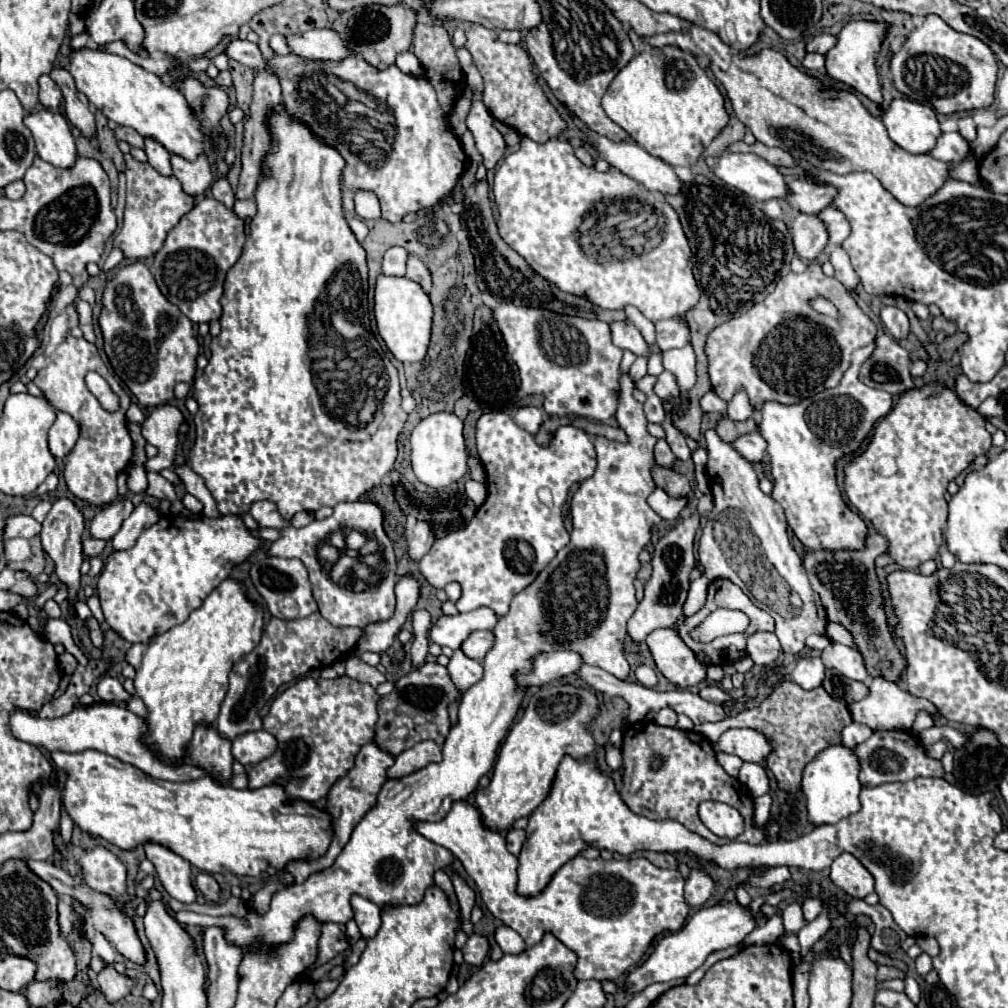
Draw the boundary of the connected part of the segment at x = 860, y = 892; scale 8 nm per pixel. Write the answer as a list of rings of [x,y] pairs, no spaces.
[[[841,853],[833,861],[831,879],[839,889],[855,899],[863,899],[865,895],[873,893],[875,887],[875,879],[871,877],[871,873],[851,853]]]

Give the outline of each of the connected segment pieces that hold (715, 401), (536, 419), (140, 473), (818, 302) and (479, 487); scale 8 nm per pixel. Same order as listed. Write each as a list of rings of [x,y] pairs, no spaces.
[[[713,391],[705,393],[701,399],[701,409],[703,411],[725,411],[725,401],[721,397],[717,397]]]
[[[519,407],[519,409],[515,409],[513,413],[511,413],[511,419],[521,427],[521,429],[525,429],[525,431],[529,431],[531,435],[535,435],[537,433],[537,429],[539,429],[539,425],[543,423],[543,419],[545,419],[545,413],[541,411],[541,409],[537,409],[537,407]]]
[[[133,466],[128,473],[127,485],[132,493],[146,491],[148,480],[145,469],[139,466]]]
[[[815,299],[815,301],[811,301],[811,305],[813,305],[813,309],[817,309],[819,313],[825,313],[825,315],[837,317],[837,309],[835,309],[833,303],[827,301],[827,299]]]
[[[467,479],[465,481],[465,493],[475,505],[481,505],[487,499],[487,485],[473,481],[473,479]]]

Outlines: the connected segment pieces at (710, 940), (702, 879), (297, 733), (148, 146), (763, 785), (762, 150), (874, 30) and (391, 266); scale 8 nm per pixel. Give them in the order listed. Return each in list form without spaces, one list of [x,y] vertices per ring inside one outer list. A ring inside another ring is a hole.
[[[731,901],[731,905],[715,903],[709,907],[701,907],[689,921],[683,925],[681,931],[671,933],[659,941],[651,957],[639,965],[635,971],[629,973],[627,977],[627,987],[631,987],[635,993],[643,991],[647,985],[655,981],[675,981],[675,979],[685,979],[691,971],[701,967],[705,959],[721,949],[727,949],[731,945],[739,945],[755,927],[757,927],[757,917],[753,915],[751,907],[743,907],[739,901]]]
[[[693,869],[687,883],[685,883],[685,901],[691,907],[698,907],[710,898],[714,889],[714,882],[702,869]]]
[[[347,675],[331,681],[307,677],[287,687],[273,701],[267,717],[263,717],[263,729],[277,737],[277,751],[247,769],[249,789],[271,785],[277,777],[291,775],[291,781],[285,785],[289,797],[299,797],[309,803],[325,797],[331,785],[353,767],[359,749],[373,741],[379,719],[377,701],[375,687]]]
[[[145,139],[145,153],[151,167],[155,167],[161,175],[171,175],[171,163],[169,163],[169,151],[163,149],[155,139]]]
[[[743,763],[741,765],[741,783],[751,791],[753,797],[761,797],[769,793],[769,779],[759,763]]]
[[[737,141],[733,145],[729,145],[729,151],[741,151],[741,153],[755,153],[759,157],[763,157],[765,161],[769,161],[775,167],[795,167],[795,159],[785,153],[779,147],[767,147],[763,143],[755,143],[755,145],[747,145],[743,141]]]
[[[865,19],[849,21],[841,29],[841,33],[837,37],[837,45],[833,49],[829,49],[827,55],[825,55],[827,73],[835,81],[841,81],[847,87],[867,95],[871,101],[881,103],[881,85],[879,85],[879,75],[877,75],[877,57],[879,57],[881,43],[883,43],[887,31],[889,31],[889,23],[885,23],[885,21],[865,21]]]
[[[391,247],[383,255],[383,273],[385,275],[405,275],[407,251],[403,247]]]

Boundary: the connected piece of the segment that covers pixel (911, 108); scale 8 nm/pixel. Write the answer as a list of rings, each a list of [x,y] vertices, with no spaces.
[[[907,97],[893,99],[881,113],[881,121],[893,143],[909,153],[929,153],[941,135],[935,111]]]

